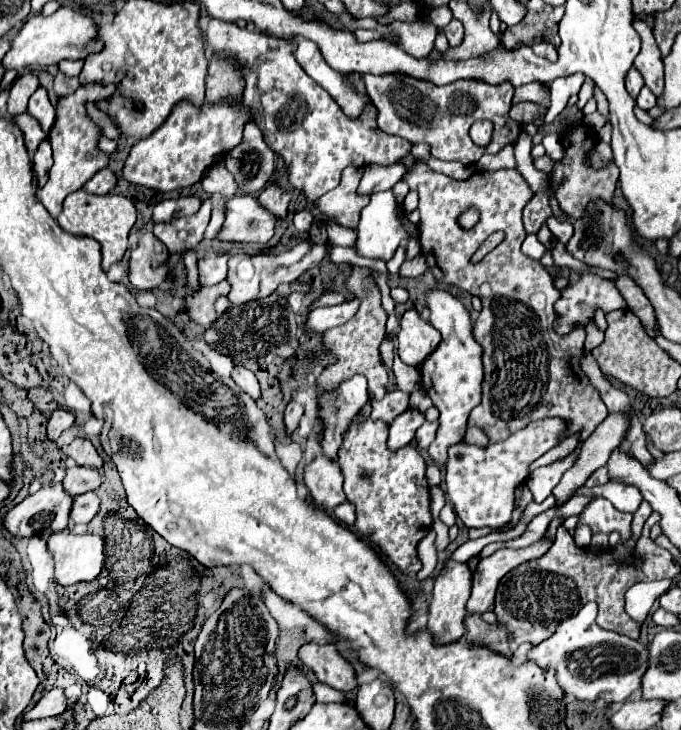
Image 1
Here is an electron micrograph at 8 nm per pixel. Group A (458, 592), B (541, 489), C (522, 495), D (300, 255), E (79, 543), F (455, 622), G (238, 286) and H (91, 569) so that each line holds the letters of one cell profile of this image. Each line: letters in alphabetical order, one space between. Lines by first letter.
A F
B
C
D G
E H

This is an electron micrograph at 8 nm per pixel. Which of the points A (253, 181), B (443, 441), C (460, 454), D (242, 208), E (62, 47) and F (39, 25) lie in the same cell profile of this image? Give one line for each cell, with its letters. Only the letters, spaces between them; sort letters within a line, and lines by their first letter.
A
B
C
D
E F

